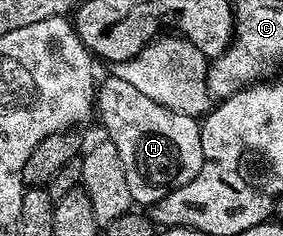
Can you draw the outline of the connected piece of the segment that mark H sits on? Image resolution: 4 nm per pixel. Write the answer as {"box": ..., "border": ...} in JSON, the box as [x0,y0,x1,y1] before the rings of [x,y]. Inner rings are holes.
{"box":[95,74,205,205],"border":[[[112,74],[102,83],[100,80],[95,91],[95,111],[98,116],[101,114],[101,123],[109,134],[106,135],[108,142],[115,145],[117,162],[127,173],[127,186],[131,189],[134,204],[152,205],[166,199],[172,191],[190,183],[205,163],[201,123],[194,116],[172,111],[151,101],[151,97],[143,97],[143,93],[139,93],[139,89],[134,89],[128,81]]]}

